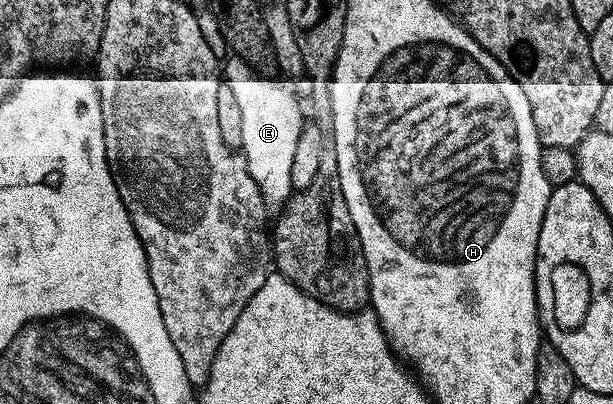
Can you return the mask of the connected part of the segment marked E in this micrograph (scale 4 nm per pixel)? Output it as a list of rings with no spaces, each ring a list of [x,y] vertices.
[[[229,58],[223,64],[223,82],[231,86],[231,94],[243,113],[243,142],[240,151],[245,158],[245,165],[255,178],[263,194],[266,205],[284,205],[294,191],[291,186],[291,161],[295,154],[295,142],[303,127],[303,113],[298,104],[298,97],[285,84],[277,80],[268,80],[250,68],[240,58]]]

